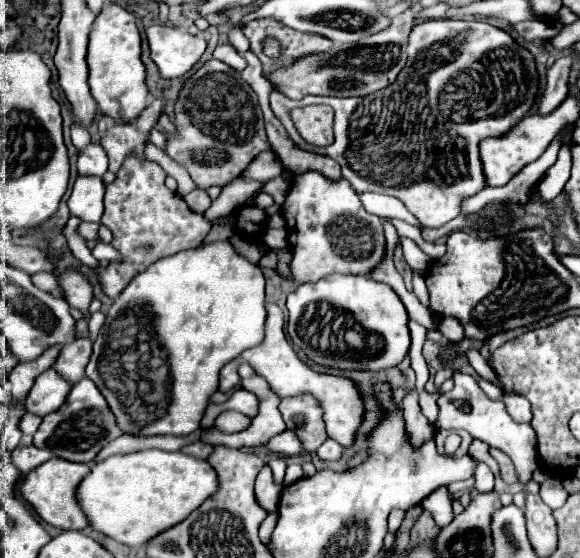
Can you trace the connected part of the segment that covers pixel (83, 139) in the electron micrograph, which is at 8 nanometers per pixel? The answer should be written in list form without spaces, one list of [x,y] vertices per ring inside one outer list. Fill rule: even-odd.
[[[77,124],[71,126],[71,138],[73,138],[73,144],[75,144],[75,148],[77,148],[79,152],[91,142],[91,140],[89,140],[89,132],[87,132],[85,128],[77,126]]]

